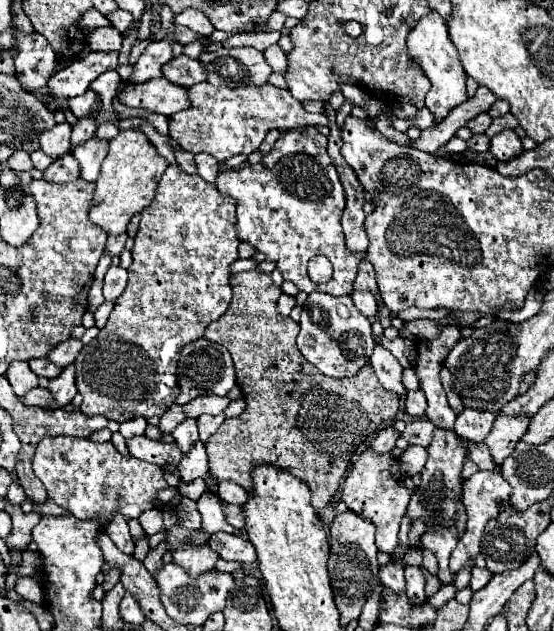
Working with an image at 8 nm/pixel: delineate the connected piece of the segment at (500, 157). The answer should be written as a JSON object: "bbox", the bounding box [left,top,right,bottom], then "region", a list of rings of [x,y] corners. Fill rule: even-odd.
{"bbox":[489,129,523,161],"region":[[[503,129],[501,133],[497,133],[491,139],[489,151],[495,155],[497,161],[509,161],[509,159],[523,153],[523,145],[521,145],[521,139],[517,137],[517,133],[513,129]]]}

